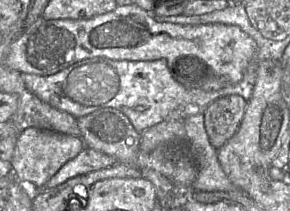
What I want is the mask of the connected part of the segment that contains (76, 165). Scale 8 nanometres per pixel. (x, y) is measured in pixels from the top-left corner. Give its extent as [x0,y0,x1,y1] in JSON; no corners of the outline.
[43,147,117,189]

